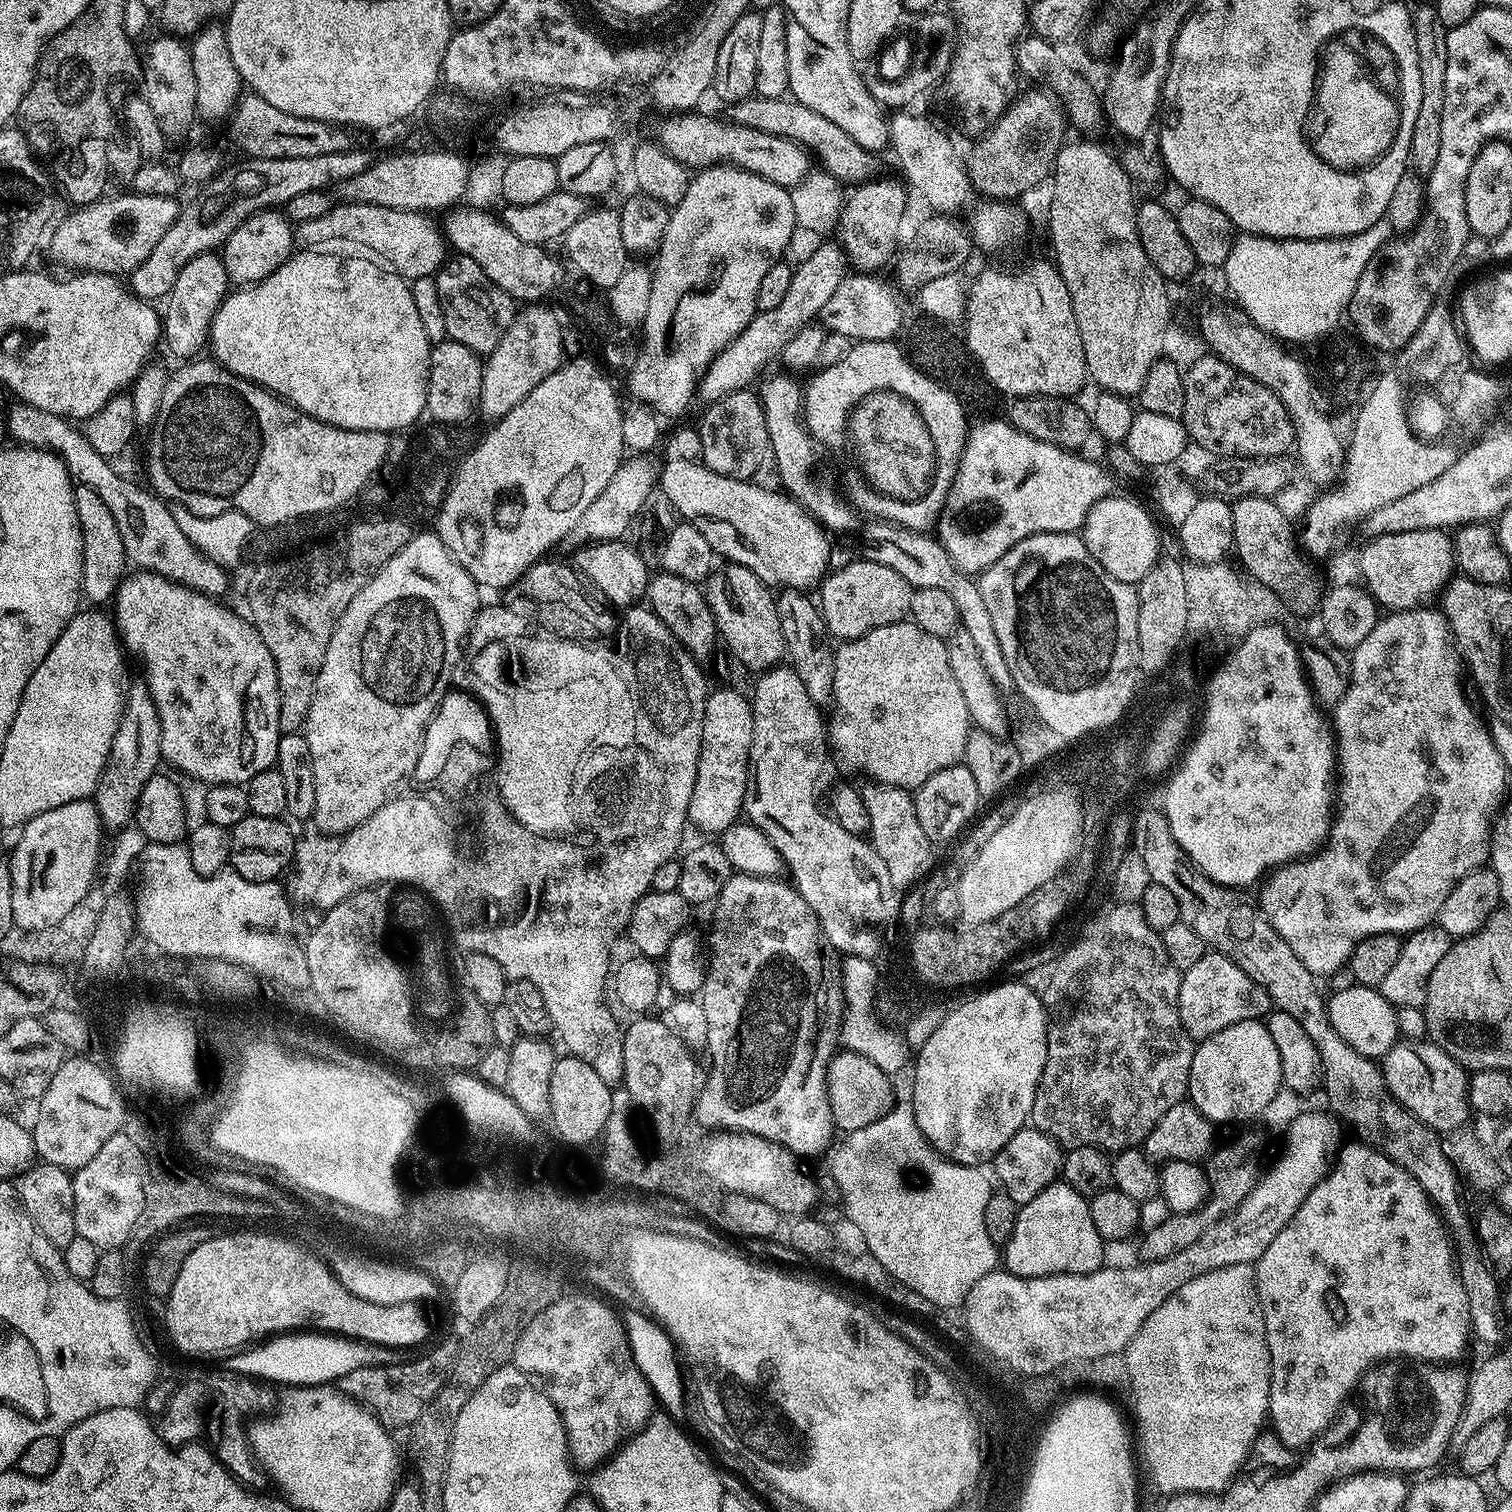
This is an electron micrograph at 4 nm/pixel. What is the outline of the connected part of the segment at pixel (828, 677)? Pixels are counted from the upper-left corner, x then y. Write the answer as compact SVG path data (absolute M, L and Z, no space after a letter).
M784 590L776 596L776 609L780 615L782 634L786 637L786 656L791 667L796 669L798 678L802 678L802 686L806 686L806 694L818 706L831 705L834 697L834 664L836 654L833 645L828 645L830 633L824 627L824 617L820 615L817 601L811 595L800 590Z

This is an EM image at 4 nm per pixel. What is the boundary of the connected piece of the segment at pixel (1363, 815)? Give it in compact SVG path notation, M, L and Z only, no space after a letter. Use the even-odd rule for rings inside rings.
M1432 606L1422 608L1411 608L1405 612L1389 611L1383 618L1377 620L1374 630L1370 630L1370 634L1366 634L1366 638L1362 638L1362 642L1356 648L1351 649L1352 658L1352 677L1350 678L1350 686L1346 690L1346 694L1334 705L1334 730L1338 739L1338 770L1342 777L1342 785L1340 788L1340 799L1342 798L1342 812L1335 815L1330 839L1326 847L1313 858L1305 859L1304 861L1289 864L1273 873L1269 879L1270 884L1265 888L1264 893L1258 899L1259 907L1262 909L1269 922L1274 926L1274 930L1278 930L1278 934L1282 934L1282 938L1286 938L1286 942L1290 946L1290 950L1294 950L1294 954L1298 954L1298 958L1302 958L1302 962L1307 966L1312 975L1317 978L1330 978L1339 968L1345 967L1348 959L1352 957L1354 946L1358 946L1358 942L1362 942L1362 938L1366 938L1370 934L1382 934L1383 932L1395 932L1397 934L1407 934L1416 932L1419 928L1427 928L1439 917L1442 910L1442 902L1446 902L1446 897L1450 895L1450 890L1454 890L1454 886L1458 886L1458 882L1462 878L1466 878L1466 874L1476 871L1478 868L1485 867L1486 861L1490 856L1490 837L1492 834L1493 821L1490 817L1497 811L1501 802L1505 799L1504 787L1507 786L1510 780L1510 773L1506 770L1506 766L1502 762L1502 754L1498 754L1498 746L1494 746L1489 729L1480 722L1476 717L1471 706L1468 705L1464 698L1464 688L1460 685L1460 668L1462 672L1462 660L1458 655L1457 649L1454 647L1452 632L1448 628L1448 620L1444 617L1443 611L1437 610Z

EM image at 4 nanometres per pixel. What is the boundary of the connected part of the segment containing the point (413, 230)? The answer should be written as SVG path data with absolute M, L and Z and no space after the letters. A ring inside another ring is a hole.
M337 203L322 218L310 218L298 226L298 240L304 246L332 246L335 240L349 240L369 248L397 276L411 282L423 276L435 277L446 259L446 236L431 215L422 212L394 210L377 204Z

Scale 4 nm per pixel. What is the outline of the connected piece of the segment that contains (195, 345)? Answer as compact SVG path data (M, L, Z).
M203 252L198 254L198 258L190 258L190 262L186 262L186 266L182 266L182 270L178 270L178 278L166 297L168 309L163 309L162 312L163 347L168 347L176 356L184 356L180 358L199 357L203 353L200 351L203 348L205 351L206 345L209 343L214 314L219 310L220 304L225 296L229 295L229 292L230 281L226 274L226 266L223 259L216 252Z

